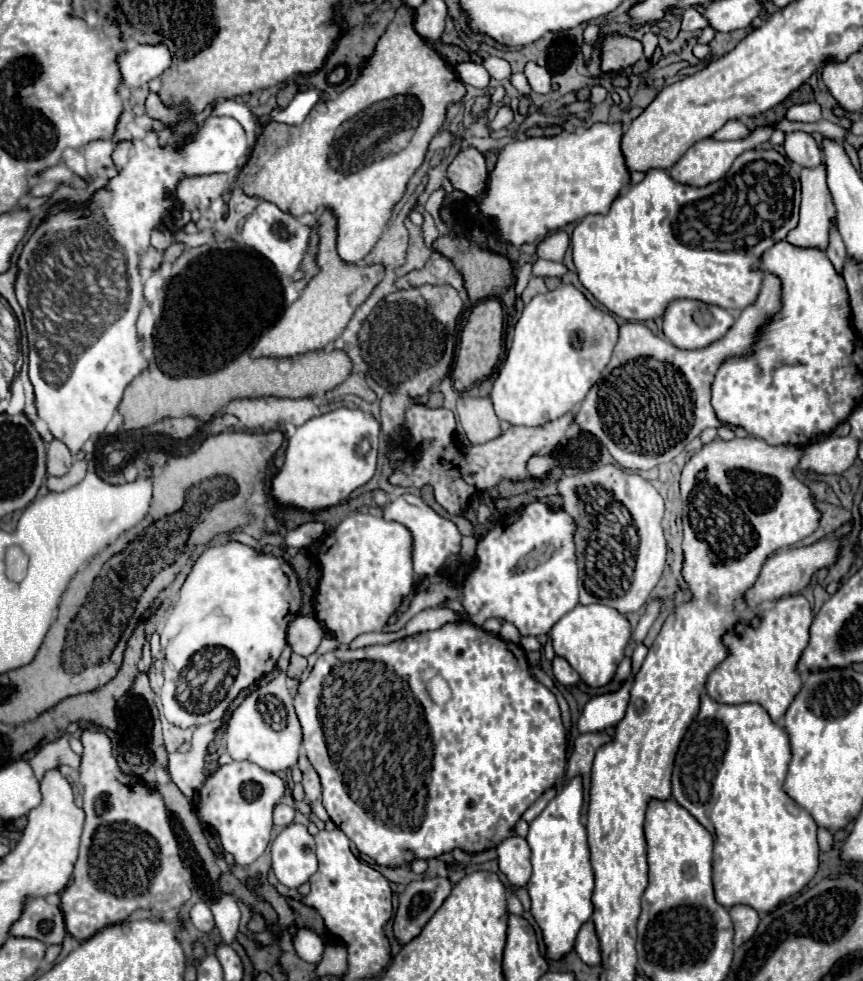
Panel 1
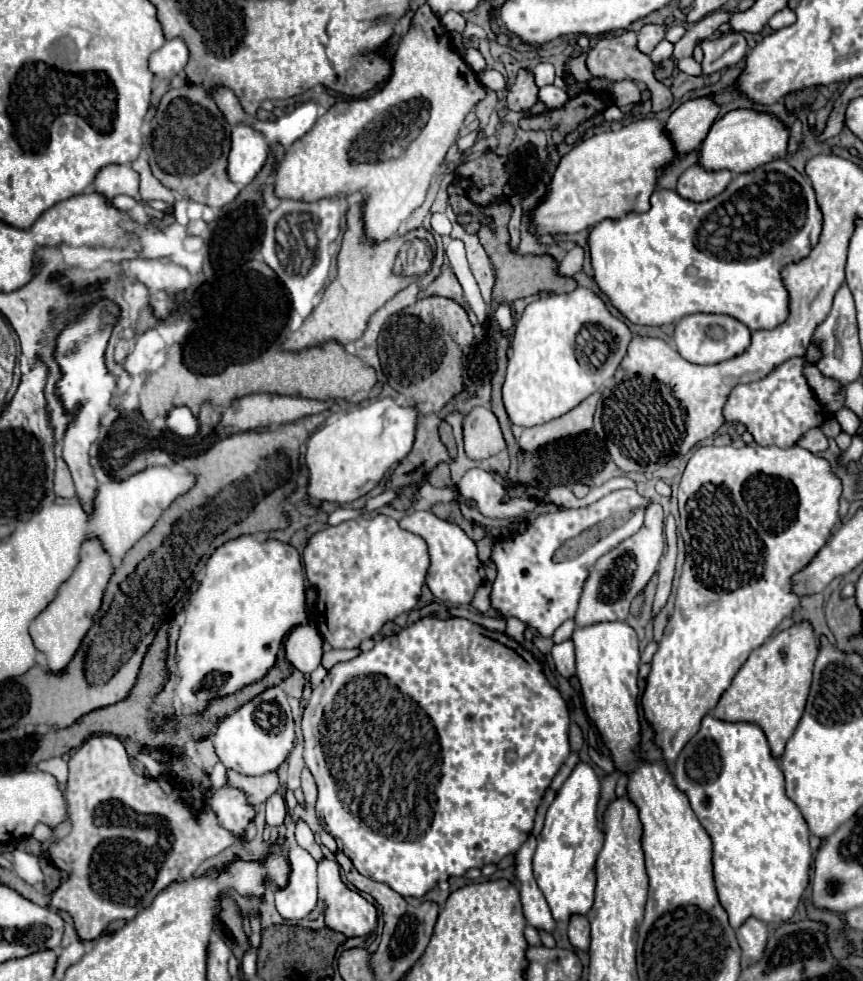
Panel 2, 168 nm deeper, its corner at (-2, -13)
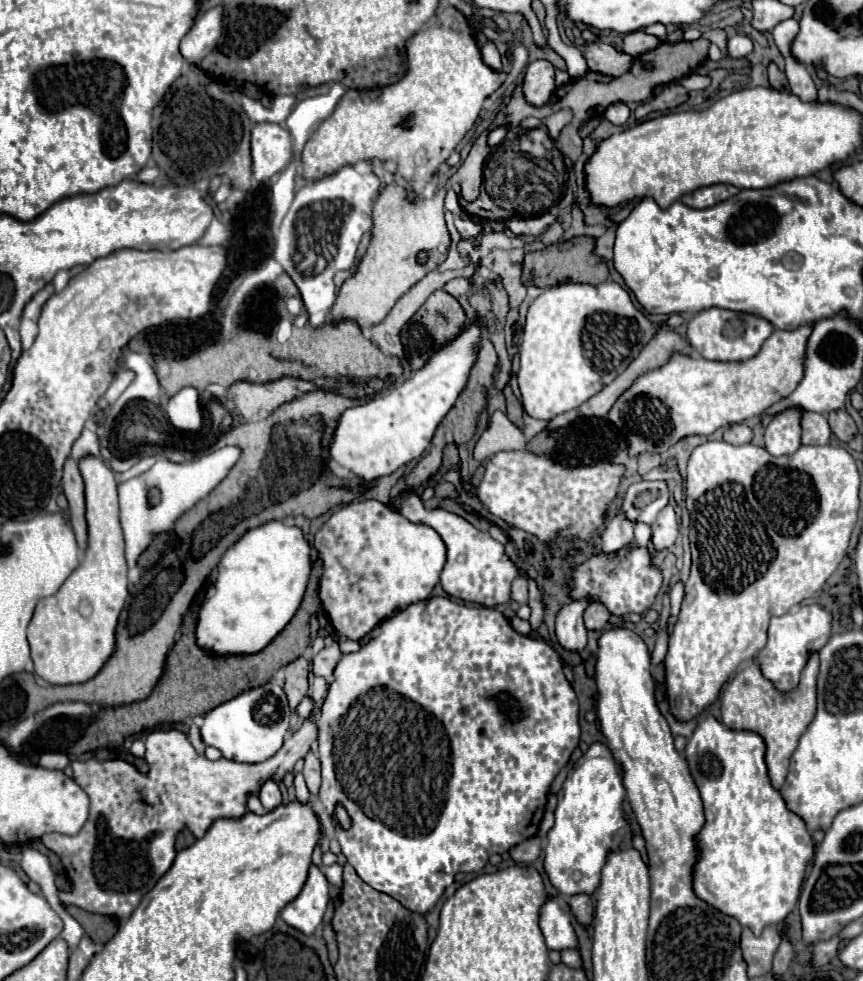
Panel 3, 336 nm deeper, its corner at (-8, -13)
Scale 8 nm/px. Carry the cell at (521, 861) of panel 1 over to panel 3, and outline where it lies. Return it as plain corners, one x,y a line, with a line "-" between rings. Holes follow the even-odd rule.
550,897
544,903
540,915
540,929
546,937
548,949
578,949
578,939
572,927
572,915
566,897

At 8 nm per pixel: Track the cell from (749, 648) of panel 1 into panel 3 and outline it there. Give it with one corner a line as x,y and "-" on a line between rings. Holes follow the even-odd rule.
818,653
806,663
798,689
790,693
778,693
774,685
764,679
756,663
748,663
740,673
736,673
724,687
722,693
722,723
728,729
746,729
758,733
766,743
766,767
768,777
776,789
782,787
790,757
798,745
800,735
806,731
816,715
816,675
818,675

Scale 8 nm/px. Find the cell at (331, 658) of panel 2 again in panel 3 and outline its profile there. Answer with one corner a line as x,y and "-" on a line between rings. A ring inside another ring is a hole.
328,643
318,655
314,655
312,659
312,673
316,677
332,677
332,671
336,667
336,663
340,661
340,649
338,649
338,643

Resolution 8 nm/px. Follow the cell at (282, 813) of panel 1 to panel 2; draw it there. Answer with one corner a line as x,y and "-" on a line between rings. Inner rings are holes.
278,793
268,797
268,801
266,801
266,823
270,827
280,827
280,825
284,825
286,815
288,815
288,809
286,809
284,797

